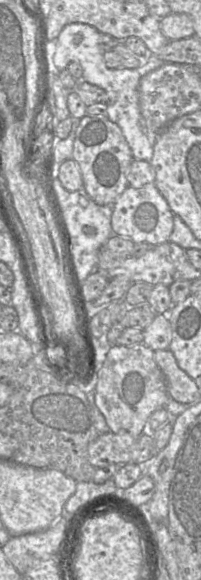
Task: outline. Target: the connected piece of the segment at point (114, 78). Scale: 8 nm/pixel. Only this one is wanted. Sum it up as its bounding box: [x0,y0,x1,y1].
[53,23,166,162]

